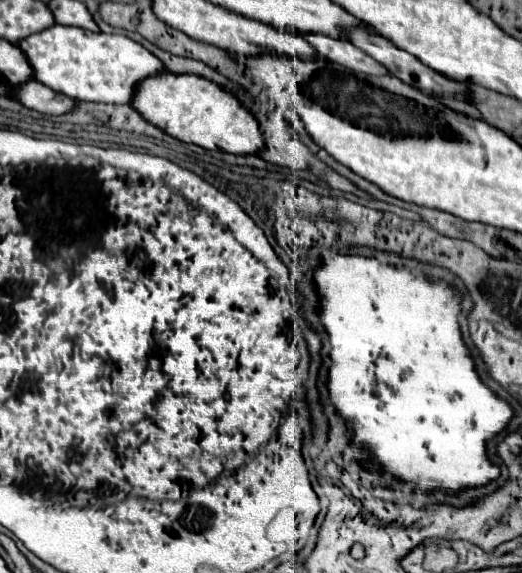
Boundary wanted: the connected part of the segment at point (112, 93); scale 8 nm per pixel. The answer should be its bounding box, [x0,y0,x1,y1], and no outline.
[17,25,165,103]

